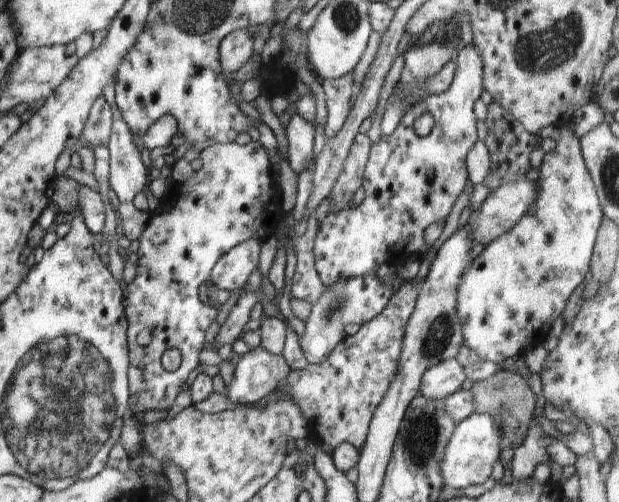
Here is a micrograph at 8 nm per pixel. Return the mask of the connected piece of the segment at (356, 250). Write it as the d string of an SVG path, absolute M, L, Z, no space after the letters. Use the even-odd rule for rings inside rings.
M474 45L461 46L449 89L413 103L391 135L383 134L377 143L372 143L363 175L365 199L359 205L329 214L315 237L313 259L324 287L351 277L371 277L371 273L387 259L389 243L385 241L385 233L391 229L393 243L399 239L399 233L405 233L407 254L416 254L421 260L427 256L433 245L424 239L426 228L437 221L447 221L469 180L467 153L478 140L474 107L483 91L481 57ZM425 113L429 113L435 123L431 133L421 138L412 125Z

